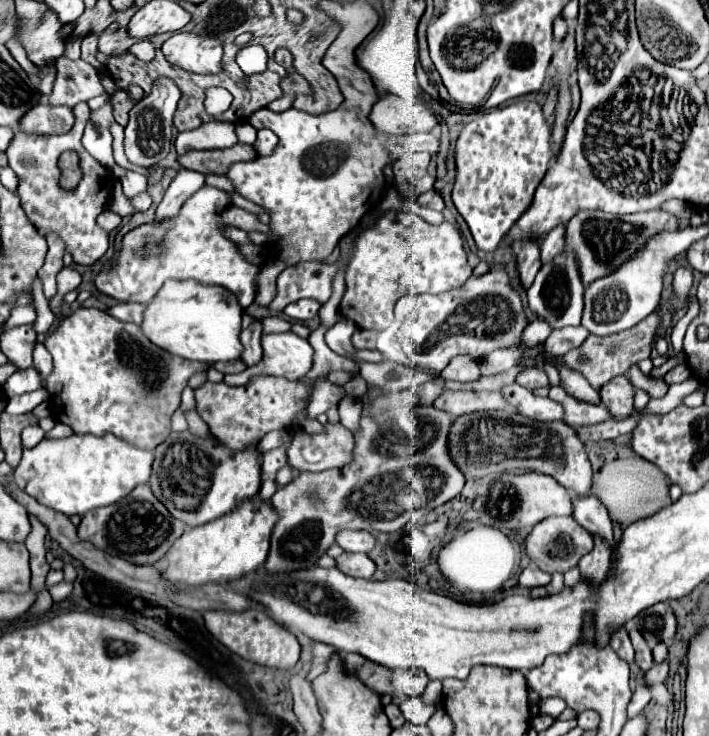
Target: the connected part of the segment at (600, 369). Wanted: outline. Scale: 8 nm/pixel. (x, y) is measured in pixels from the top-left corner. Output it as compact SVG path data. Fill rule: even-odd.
M654 311L654 313L650 313L650 317L640 321L634 329L626 329L622 333L612 333L612 335L602 335L602 337L588 335L588 339L580 347L576 347L564 355L564 363L570 365L570 369L580 371L594 389L600 389L610 379L624 375L640 359L650 359L658 327L660 327L660 313Z

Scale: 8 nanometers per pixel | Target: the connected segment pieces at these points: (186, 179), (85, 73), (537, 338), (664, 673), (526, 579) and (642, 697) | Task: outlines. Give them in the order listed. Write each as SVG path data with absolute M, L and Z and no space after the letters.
M180 169L178 175L174 177L174 181L170 183L170 187L164 193L162 203L158 205L156 211L156 219L166 219L166 217L176 217L178 209L182 207L182 203L194 195L200 187L204 187L204 175L192 169Z
M68 57L56 59L56 81L50 95L50 105L78 105L78 101L88 101L92 97L104 95L106 89L100 81L100 71L90 63Z
M538 317L538 319L534 319L534 321L528 325L528 329L524 331L524 335L522 335L524 341L522 341L522 345L526 345L526 349L528 349L530 345L538 345L538 343L546 341L548 333L552 333L550 323Z
M662 661L662 663L656 663L650 671L646 671L644 681L652 687L656 683L664 683L666 677L668 677L668 661Z
M530 563L522 573L520 573L520 587L524 589L532 589L532 587L540 587L540 585L548 585L550 581L550 573L544 573L542 569L538 569L534 563Z
M640 683L640 685L636 687L630 703L628 703L628 717L634 717L636 713L640 713L640 711L648 705L650 697L652 697L652 695L650 695L650 687L648 687L646 683Z

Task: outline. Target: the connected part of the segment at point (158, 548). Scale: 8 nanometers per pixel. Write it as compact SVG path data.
M142 483L134 489L134 493L116 501L114 505L86 513L78 525L78 537L134 565L154 565L166 555L170 545L184 533L184 529L186 525L172 517L168 509L152 495L150 485Z

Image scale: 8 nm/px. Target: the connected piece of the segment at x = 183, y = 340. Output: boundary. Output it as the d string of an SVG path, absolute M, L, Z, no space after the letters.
M168 279L162 285L162 289L154 295L154 299L148 303L144 311L144 321L140 323L140 331L156 347L188 361L232 361L242 355L242 345L238 339L242 311L244 309L240 307L238 299L220 285L206 285L198 283L196 279L186 279L186 281Z

